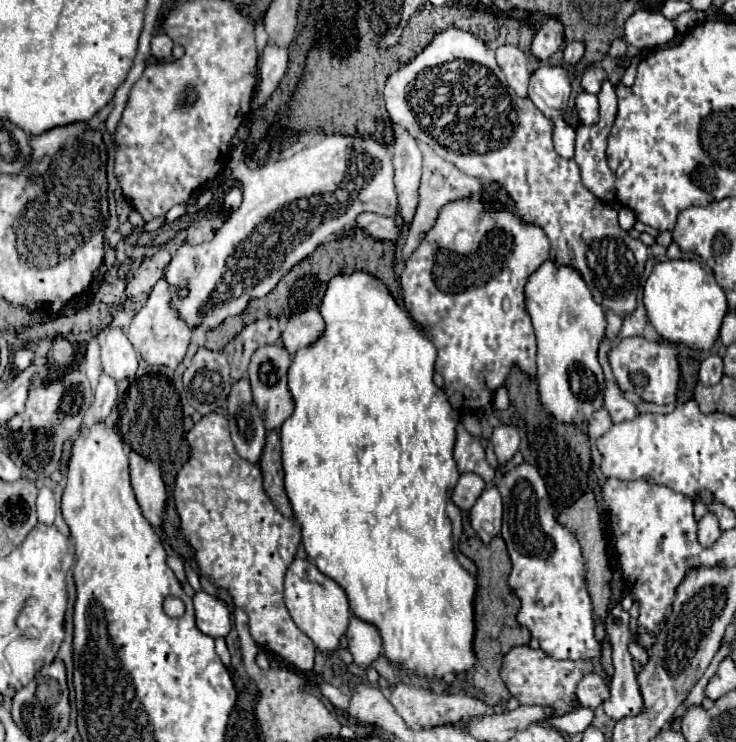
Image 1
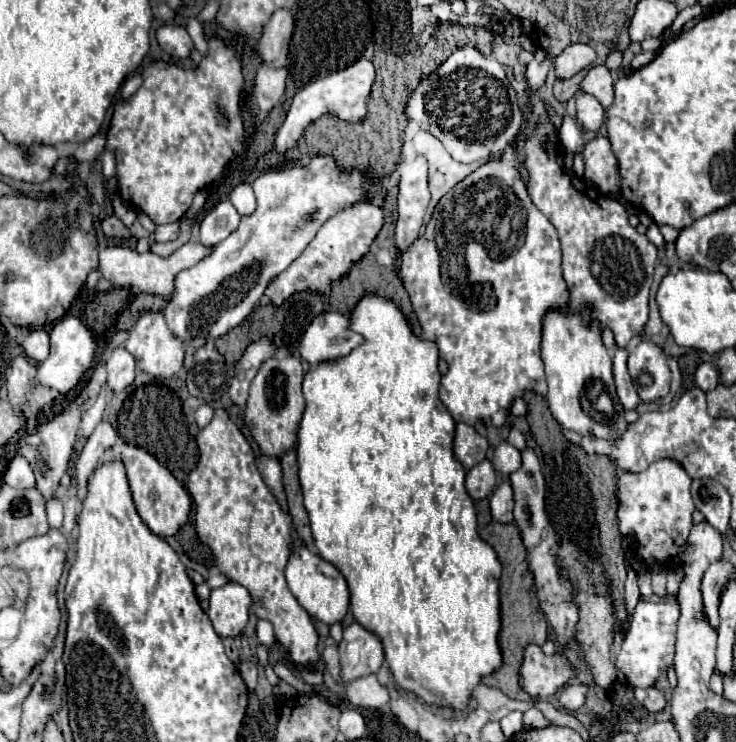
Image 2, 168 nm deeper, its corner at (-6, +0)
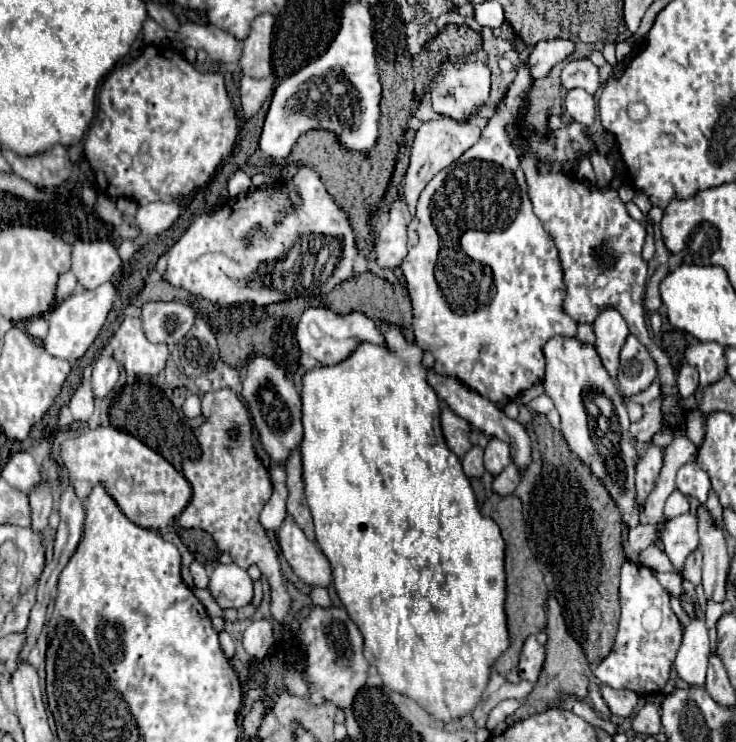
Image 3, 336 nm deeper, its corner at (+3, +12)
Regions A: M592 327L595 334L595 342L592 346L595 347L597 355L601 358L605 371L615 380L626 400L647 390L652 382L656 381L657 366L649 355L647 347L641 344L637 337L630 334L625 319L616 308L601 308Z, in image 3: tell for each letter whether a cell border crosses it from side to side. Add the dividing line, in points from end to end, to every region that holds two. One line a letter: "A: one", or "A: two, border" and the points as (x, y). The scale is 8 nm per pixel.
A: two, border (629, 332), (620, 347), (615, 379)

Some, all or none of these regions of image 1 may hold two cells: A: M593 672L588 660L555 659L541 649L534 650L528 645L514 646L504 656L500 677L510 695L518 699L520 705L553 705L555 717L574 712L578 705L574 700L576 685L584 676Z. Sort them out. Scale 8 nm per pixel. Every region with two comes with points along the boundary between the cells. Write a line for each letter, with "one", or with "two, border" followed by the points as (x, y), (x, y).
A: one

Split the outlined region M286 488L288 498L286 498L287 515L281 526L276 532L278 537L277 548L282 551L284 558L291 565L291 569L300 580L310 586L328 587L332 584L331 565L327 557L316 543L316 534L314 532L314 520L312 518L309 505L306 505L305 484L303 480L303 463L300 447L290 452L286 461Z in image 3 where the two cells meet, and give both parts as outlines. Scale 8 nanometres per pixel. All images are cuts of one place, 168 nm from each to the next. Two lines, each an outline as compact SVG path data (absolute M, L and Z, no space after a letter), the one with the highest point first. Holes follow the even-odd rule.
M297 447L290 452L284 470L286 470L286 488L288 490L286 510L299 525L301 531L305 533L308 540L316 542L314 520L309 505L306 505L303 463L300 447Z
M289 513L275 532L277 548L300 580L310 586L328 587L332 584L331 565L327 557L318 543L308 540Z

